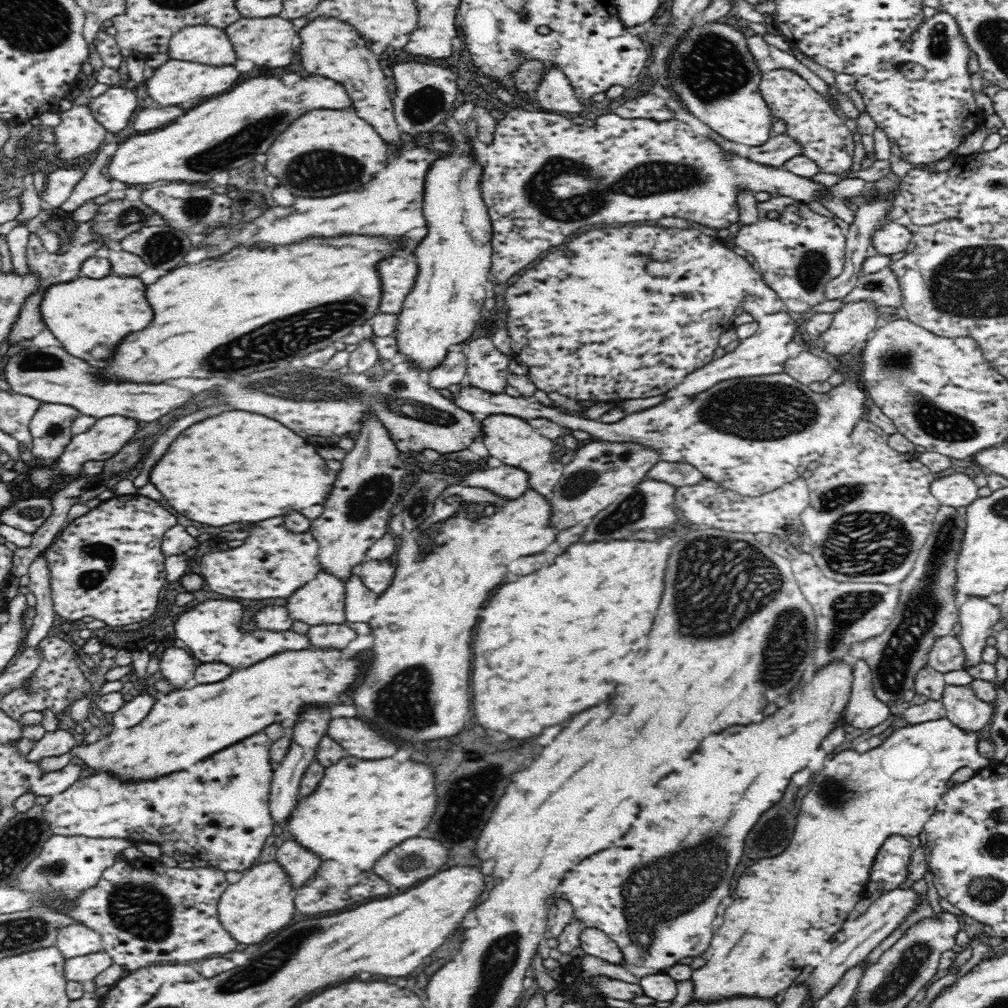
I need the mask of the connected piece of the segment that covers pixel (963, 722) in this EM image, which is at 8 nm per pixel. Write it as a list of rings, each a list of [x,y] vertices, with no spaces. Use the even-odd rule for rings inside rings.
[[[969,685],[944,688],[941,701],[948,719],[966,731],[988,729],[994,714],[994,703],[980,700]]]

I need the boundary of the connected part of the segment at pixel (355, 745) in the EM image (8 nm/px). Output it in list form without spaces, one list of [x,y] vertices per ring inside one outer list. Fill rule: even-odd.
[[[356,717],[332,719],[327,730],[328,735],[336,740],[350,756],[364,760],[388,758],[398,752],[398,744],[380,736],[364,720]]]

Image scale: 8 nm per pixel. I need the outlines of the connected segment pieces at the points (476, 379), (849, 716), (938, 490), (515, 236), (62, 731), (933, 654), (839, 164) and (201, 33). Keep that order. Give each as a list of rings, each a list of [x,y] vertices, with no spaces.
[[[488,337],[466,343],[467,373],[464,382],[490,393],[504,393],[504,386],[508,385],[510,355],[500,352]]]
[[[863,661],[853,667],[852,694],[845,706],[843,721],[866,731],[890,718],[890,707],[878,700],[872,689],[872,673]]]
[[[954,472],[935,477],[929,489],[941,505],[958,508],[976,500],[979,487],[967,474]]]
[[[514,107],[512,110],[507,112],[505,114],[505,117],[503,120],[498,121],[498,124],[496,126],[496,132],[494,132],[494,141],[492,141],[492,144],[490,146],[486,146],[484,148],[484,152],[480,150],[480,148],[476,148],[476,154],[475,158],[480,158],[479,162],[482,166],[482,169],[484,170],[482,174],[482,178],[480,178],[480,190],[482,190],[482,196],[484,196],[484,202],[486,202],[486,206],[488,206],[488,213],[490,215],[490,220],[492,222],[492,240],[490,240],[492,245],[492,258],[491,258],[491,270],[490,273],[494,275],[495,277],[495,284],[502,284],[508,281],[510,278],[512,278],[518,270],[522,270],[522,268],[526,268],[528,266],[528,262],[534,262],[534,260],[538,261],[538,258],[546,252],[546,250],[550,250],[550,248],[554,248],[554,246],[558,246],[558,244],[562,244],[562,242],[566,242],[570,236],[574,236],[578,230],[586,230],[588,226],[594,226],[594,224],[604,224],[604,226],[608,226],[612,224],[612,222],[618,222],[620,224],[627,224],[629,222],[638,222],[638,220],[658,220],[659,218],[664,218],[664,216],[676,216],[676,218],[685,218],[687,220],[693,220],[694,222],[698,222],[698,224],[702,224],[702,226],[708,226],[708,228],[713,228],[714,230],[720,230],[721,228],[730,228],[730,225],[734,226],[739,221],[739,214],[740,211],[738,211],[738,191],[743,191],[744,189],[748,189],[748,191],[752,191],[752,193],[756,194],[757,192],[768,192],[770,193],[770,196],[789,196],[789,198],[792,198],[793,200],[796,200],[798,202],[809,204],[810,202],[820,202],[822,200],[822,195],[827,191],[828,186],[822,186],[818,183],[814,183],[810,181],[808,178],[796,176],[796,174],[792,174],[786,170],[783,170],[782,168],[774,168],[774,167],[766,167],[764,165],[760,165],[756,162],[752,162],[752,160],[748,159],[748,157],[744,158],[744,156],[738,156],[738,154],[735,154],[731,151],[724,151],[720,144],[716,142],[715,140],[711,139],[708,135],[696,135],[694,131],[692,131],[692,128],[687,124],[677,119],[670,119],[670,120],[663,120],[663,121],[657,121],[654,119],[649,118],[633,118],[633,119],[627,119],[621,116],[618,116],[616,113],[608,113],[605,115],[600,115],[597,119],[597,123],[594,126],[584,126],[581,124],[574,124],[568,117],[564,117],[562,114],[559,114],[556,112],[548,111],[548,110],[518,110],[518,107]]]
[[[60,720],[60,727],[54,732],[45,732],[40,740],[34,743],[32,751],[27,755],[29,762],[38,763],[46,757],[68,754],[76,746],[71,726]]]
[[[954,635],[936,639],[928,657],[927,664],[942,673],[962,670],[966,664],[964,648]]]
[[[787,68],[768,70],[761,74],[759,91],[773,118],[786,122],[785,134],[800,142],[802,155],[812,159],[820,173],[842,175],[853,168],[856,152],[854,133],[846,126],[844,118],[836,114],[830,103],[806,79]]]
[[[188,26],[172,35],[167,50],[172,60],[189,60],[208,66],[228,66],[236,62],[225,29],[214,26]]]

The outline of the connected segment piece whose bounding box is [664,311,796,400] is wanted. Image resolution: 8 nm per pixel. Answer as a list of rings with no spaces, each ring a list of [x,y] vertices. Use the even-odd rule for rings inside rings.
[[[785,311],[764,316],[758,321],[758,324],[758,330],[752,336],[741,339],[740,344],[733,351],[714,357],[708,364],[688,374],[686,378],[680,381],[680,384],[666,392],[664,400],[694,396],[699,392],[707,391],[711,386],[726,379],[782,373],[785,360],[790,358],[786,346],[796,334],[796,324],[792,316]]]

